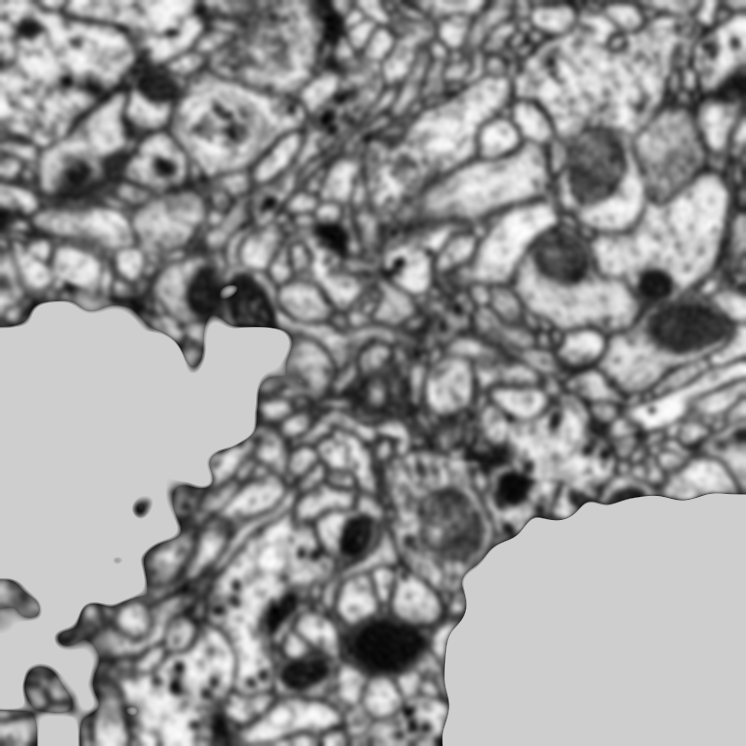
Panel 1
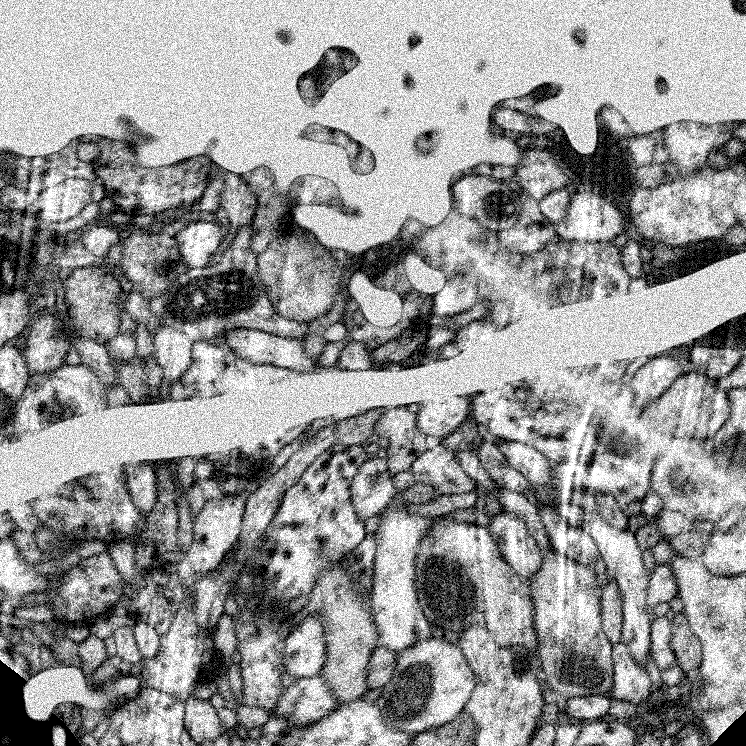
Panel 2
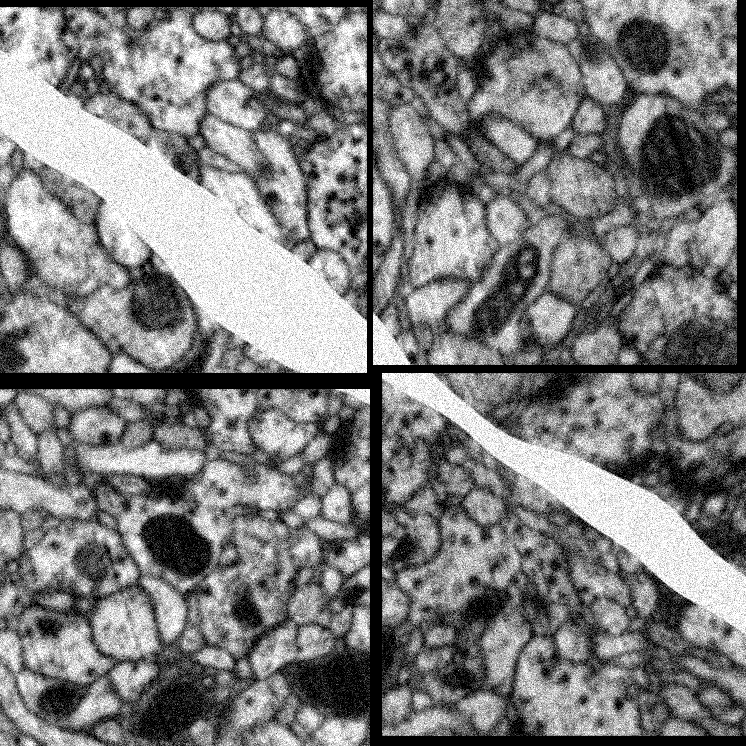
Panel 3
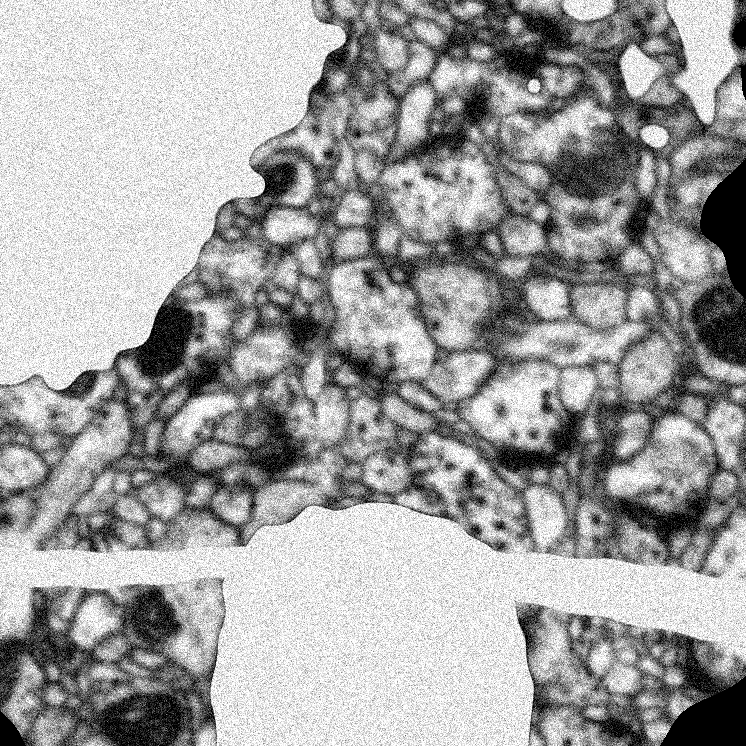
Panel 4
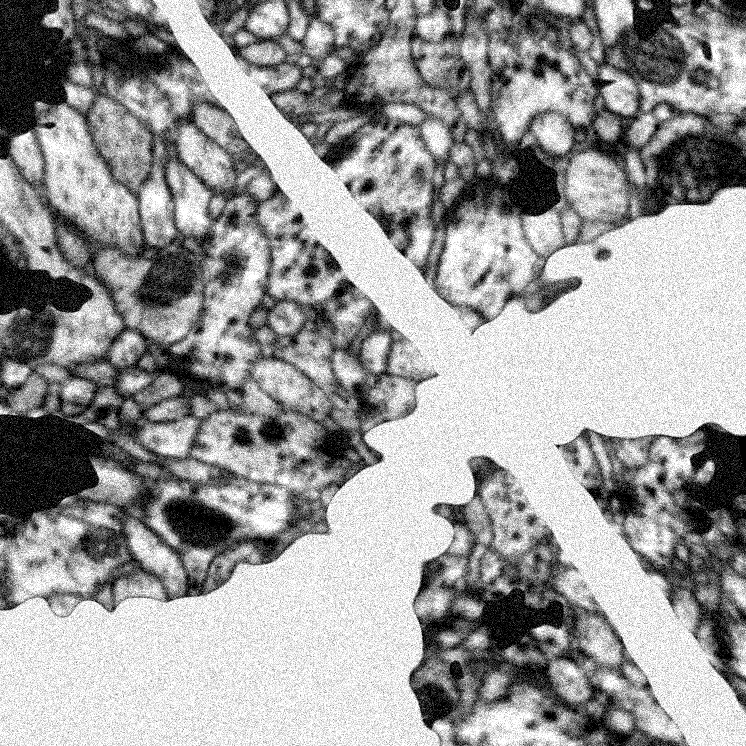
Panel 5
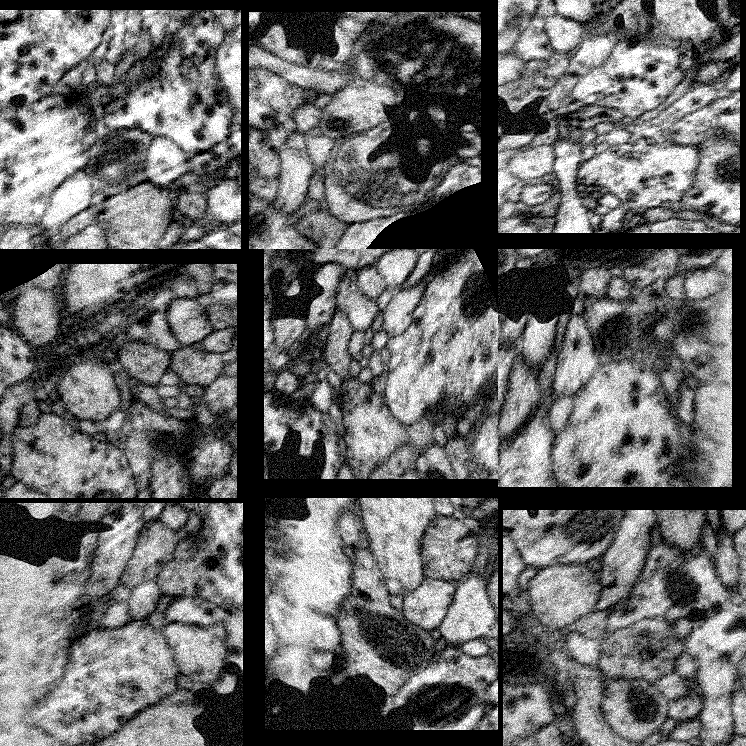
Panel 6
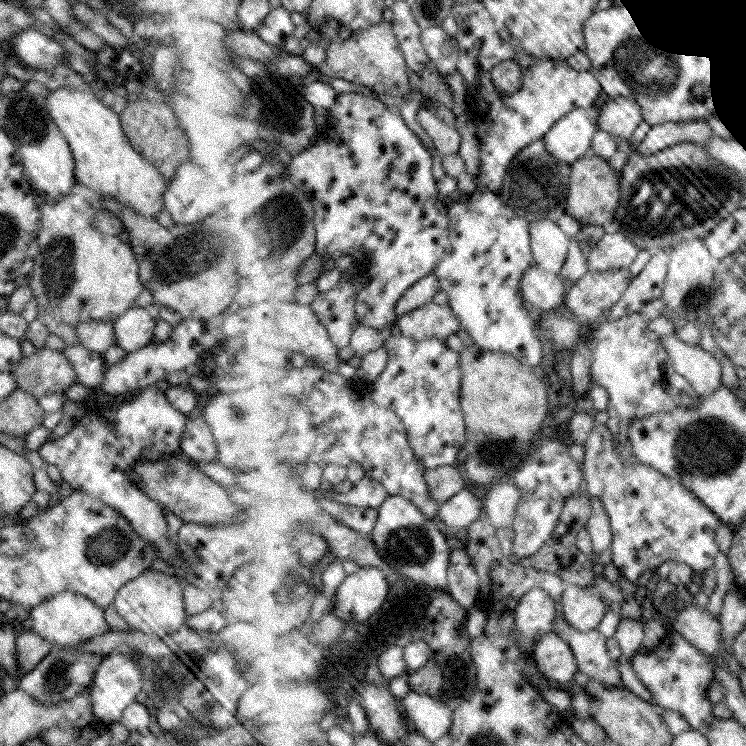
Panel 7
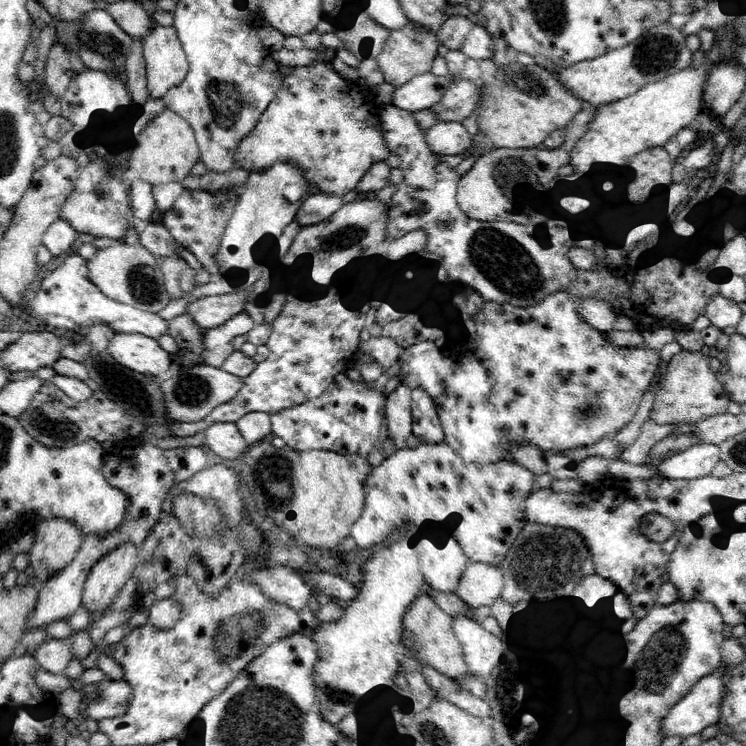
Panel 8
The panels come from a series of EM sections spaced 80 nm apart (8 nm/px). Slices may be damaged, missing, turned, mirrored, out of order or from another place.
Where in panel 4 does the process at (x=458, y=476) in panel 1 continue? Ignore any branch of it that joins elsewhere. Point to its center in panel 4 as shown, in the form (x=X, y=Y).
(x=241, y=268)

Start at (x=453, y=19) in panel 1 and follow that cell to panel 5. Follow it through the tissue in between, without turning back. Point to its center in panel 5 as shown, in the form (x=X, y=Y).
(x=319, y=43)

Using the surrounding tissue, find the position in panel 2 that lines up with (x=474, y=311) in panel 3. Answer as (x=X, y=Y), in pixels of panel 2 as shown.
(x=246, y=308)

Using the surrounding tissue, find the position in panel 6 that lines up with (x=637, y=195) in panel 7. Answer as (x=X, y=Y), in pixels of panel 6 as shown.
(x=398, y=25)

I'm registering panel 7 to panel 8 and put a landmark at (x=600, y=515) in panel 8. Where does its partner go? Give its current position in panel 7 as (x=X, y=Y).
(x=497, y=132)

